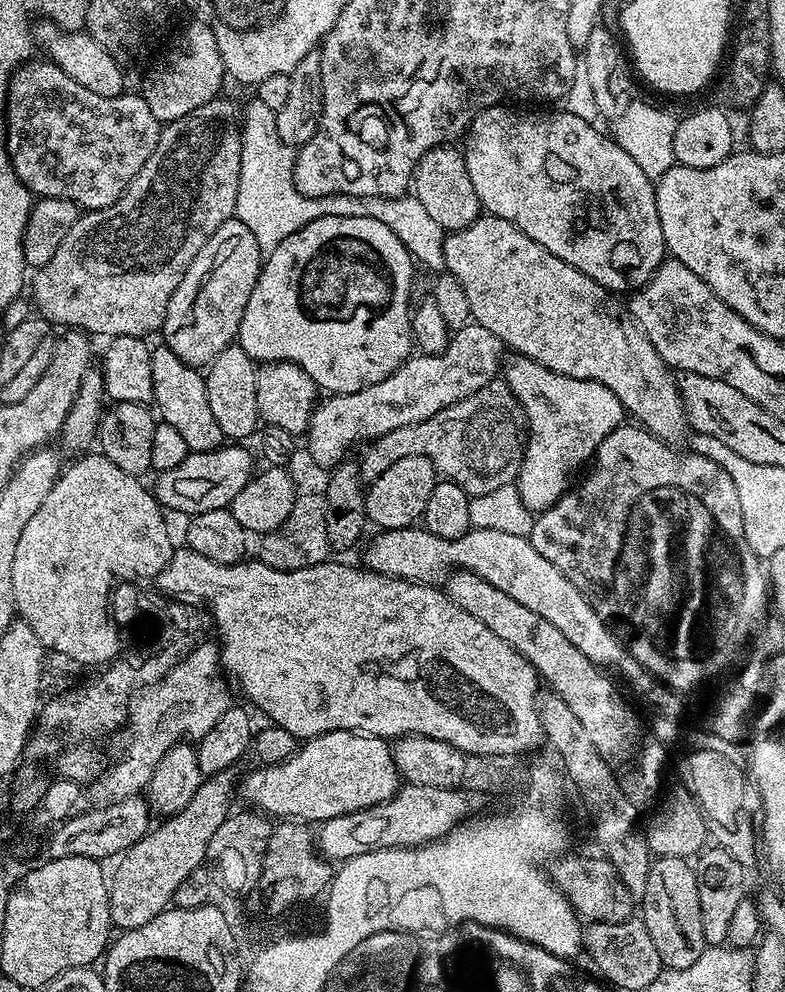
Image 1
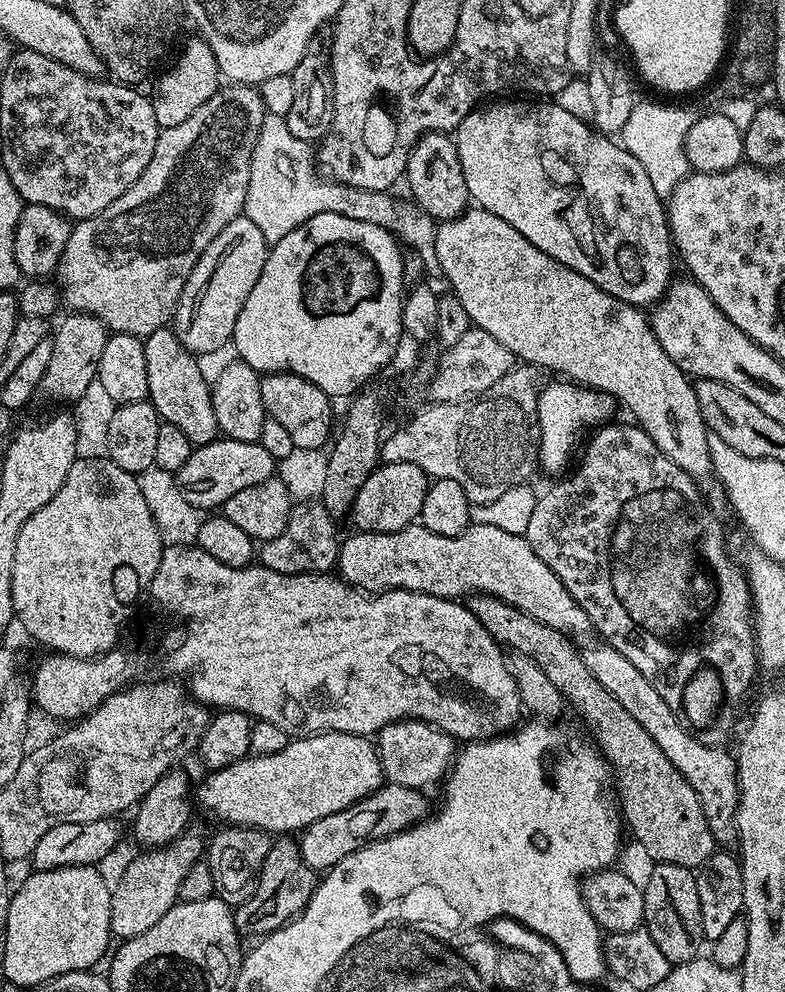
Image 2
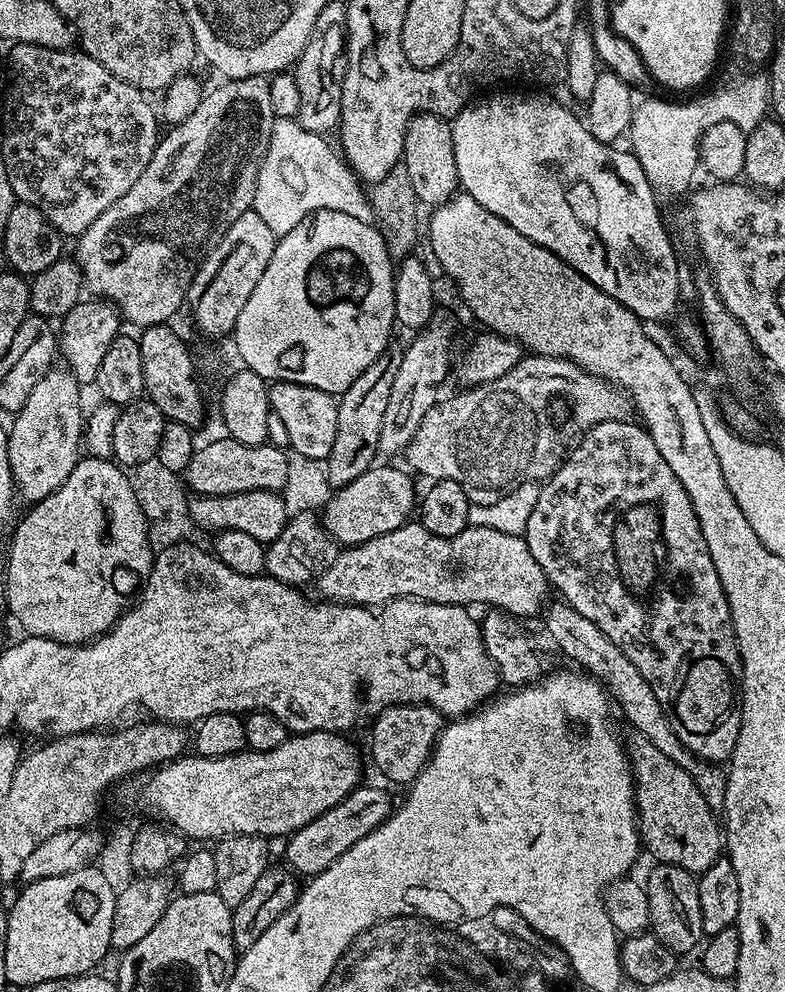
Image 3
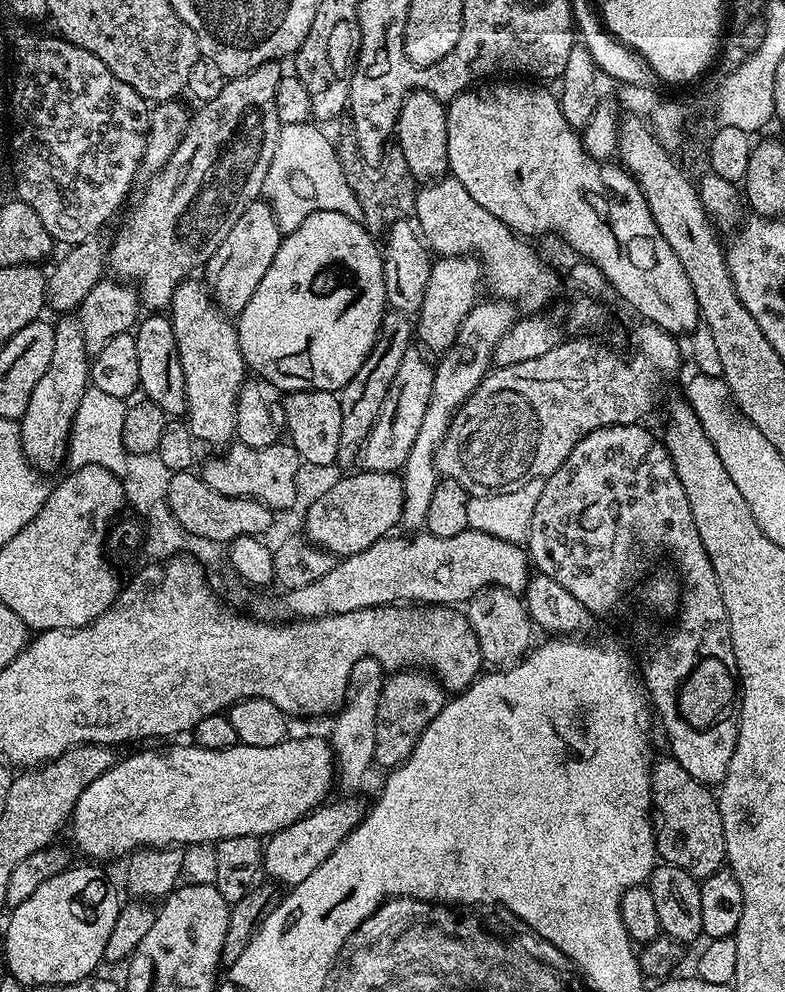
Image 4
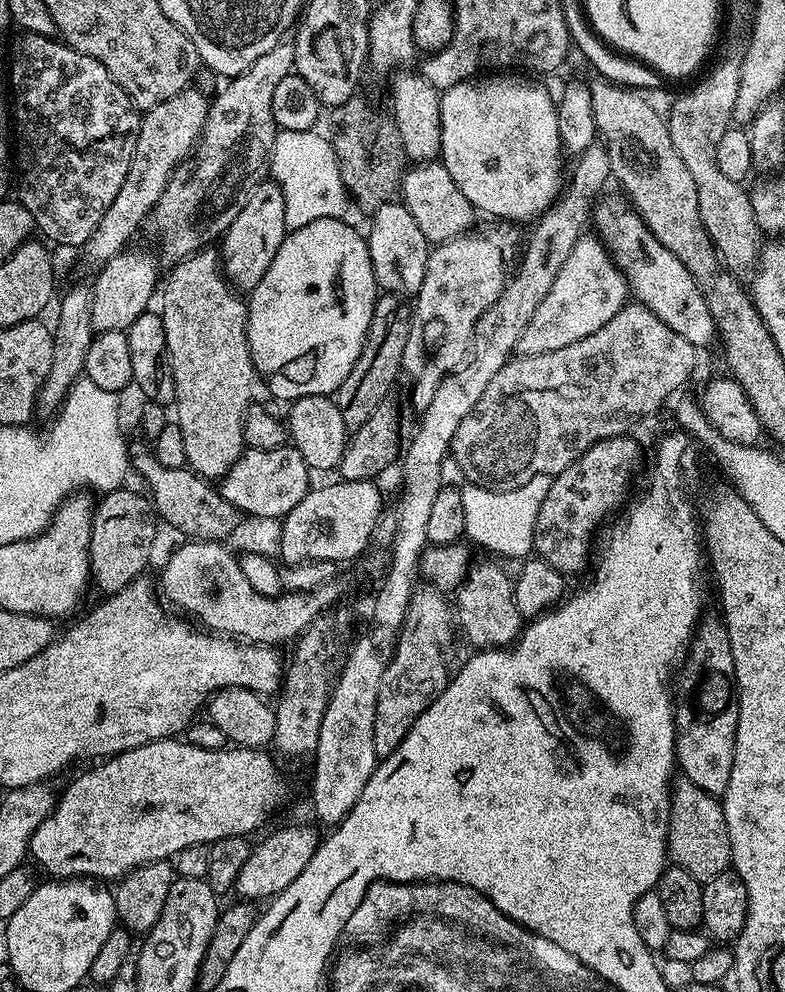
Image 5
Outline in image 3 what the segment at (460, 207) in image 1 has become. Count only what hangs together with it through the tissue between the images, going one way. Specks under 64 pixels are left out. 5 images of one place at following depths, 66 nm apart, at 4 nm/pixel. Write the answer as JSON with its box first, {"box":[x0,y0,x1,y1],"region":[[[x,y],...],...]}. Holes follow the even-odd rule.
{"box":[402,112,460,206],"region":[[[421,112],[413,116],[404,135],[404,155],[402,163],[409,171],[414,184],[414,194],[419,203],[426,206],[445,204],[460,188],[458,162],[454,162],[454,142],[452,125],[445,117]]]}

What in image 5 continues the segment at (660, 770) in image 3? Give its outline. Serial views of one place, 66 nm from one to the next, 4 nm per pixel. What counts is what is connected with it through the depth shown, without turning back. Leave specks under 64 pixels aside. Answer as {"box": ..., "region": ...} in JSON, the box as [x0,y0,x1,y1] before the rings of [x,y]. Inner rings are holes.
{"box":[668,778,732,882],"region":[[[680,778],[671,785],[672,805],[668,811],[668,860],[695,880],[707,882],[729,871],[732,863],[730,834],[726,830],[723,803],[706,794],[702,786]]]}

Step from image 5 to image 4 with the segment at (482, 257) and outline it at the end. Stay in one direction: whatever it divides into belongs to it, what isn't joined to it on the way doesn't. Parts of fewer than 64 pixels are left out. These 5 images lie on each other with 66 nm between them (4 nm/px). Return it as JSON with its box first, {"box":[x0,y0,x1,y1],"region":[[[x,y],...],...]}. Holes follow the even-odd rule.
{"box":[414,256,482,353],"region":[[[463,256],[439,257],[430,270],[430,282],[426,282],[426,298],[414,324],[415,335],[421,340],[419,343],[429,353],[447,352],[456,341],[456,331],[460,324],[481,299],[480,292],[482,293],[482,269],[479,260]]]}

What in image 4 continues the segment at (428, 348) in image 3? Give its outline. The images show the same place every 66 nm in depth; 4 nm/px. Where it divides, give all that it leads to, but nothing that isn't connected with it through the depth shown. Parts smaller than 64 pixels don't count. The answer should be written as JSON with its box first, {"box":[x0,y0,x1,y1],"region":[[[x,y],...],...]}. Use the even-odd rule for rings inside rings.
{"box":[358,346,436,473],"region":[[[409,346],[406,354],[402,354],[398,374],[394,374],[394,382],[390,382],[390,390],[382,402],[382,410],[360,452],[358,464],[363,471],[399,473],[406,458],[410,458],[410,446],[414,446],[414,438],[418,438],[418,429],[422,427],[422,417],[426,414],[426,406],[434,390],[436,370],[433,361],[430,362],[427,358],[429,359],[416,346]]]}

